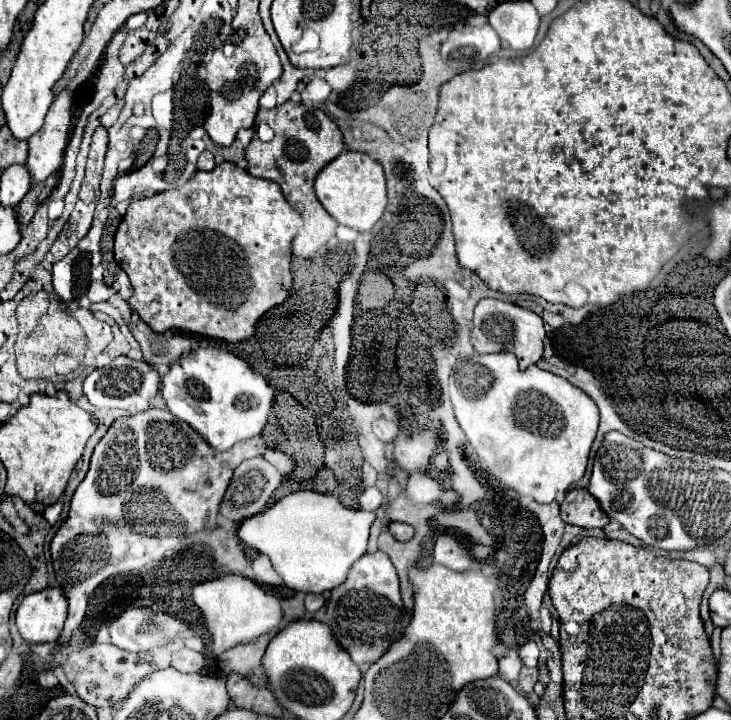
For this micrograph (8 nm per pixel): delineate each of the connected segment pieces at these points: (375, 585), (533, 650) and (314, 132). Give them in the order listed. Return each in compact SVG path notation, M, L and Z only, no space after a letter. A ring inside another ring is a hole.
M374 552L364 554L352 566L348 578L332 590L324 608L320 608L310 618L328 624L336 642L356 664L374 664L388 650L388 646L402 636L404 628L412 620L412 614L402 604L398 574L390 558L384 552Z
M528 640L522 648L520 648L520 660L524 666L528 668L536 668L539 664L539 649L534 640Z
M292 100L266 110L258 110L258 118L264 118L270 128L274 128L274 138L270 142L262 142L258 136L252 138L252 142L246 148L246 160L248 160L248 172L256 178L272 180L282 186L284 196L292 204L294 210L300 212L304 226L296 234L292 242L292 254L298 258L312 258L316 256L330 238L336 234L336 220L324 210L324 206L318 202L314 194L314 178L316 174L332 162L336 156L342 154L344 142L340 128L332 122L330 116L326 116L320 108L296 104Z

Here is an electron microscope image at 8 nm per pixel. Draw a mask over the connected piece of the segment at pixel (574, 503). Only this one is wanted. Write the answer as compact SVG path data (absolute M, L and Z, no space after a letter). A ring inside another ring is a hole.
M570 490L560 506L560 512L566 524L580 528L604 528L610 522L588 490Z

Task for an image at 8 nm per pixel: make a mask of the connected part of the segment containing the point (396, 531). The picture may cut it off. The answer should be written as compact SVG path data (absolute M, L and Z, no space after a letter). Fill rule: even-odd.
M390 522L390 532L400 542L406 542L414 536L414 528L410 524L404 524L404 522Z

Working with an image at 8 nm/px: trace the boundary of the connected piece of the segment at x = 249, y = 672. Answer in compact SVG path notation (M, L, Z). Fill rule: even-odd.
M276 628L268 634L262 634L260 638L256 638L256 642L248 642L244 646L234 646L232 650L222 652L218 658L222 674L224 676L240 674L246 680L250 680L254 686L268 688L268 676L264 674L264 668L262 668L262 656L266 652L270 638L276 636L278 632L280 632L280 628Z

